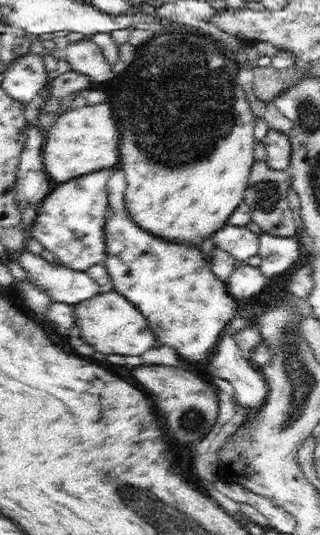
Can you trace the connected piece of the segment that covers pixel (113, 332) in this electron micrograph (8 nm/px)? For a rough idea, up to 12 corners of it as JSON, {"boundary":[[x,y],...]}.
{"boundary":[[116,290],[77,306],[100,352],[144,356],[160,342]]}

